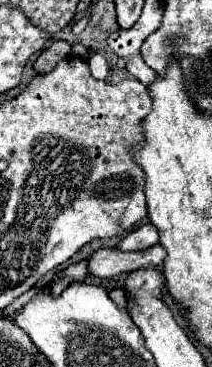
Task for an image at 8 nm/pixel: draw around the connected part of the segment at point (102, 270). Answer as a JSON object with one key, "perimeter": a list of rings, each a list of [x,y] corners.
{"perimeter":[[[156,243],[144,251],[118,251],[118,249],[98,249],[88,257],[88,271],[90,275],[112,279],[120,273],[144,269],[144,267],[162,267],[166,259],[166,249]]]}

